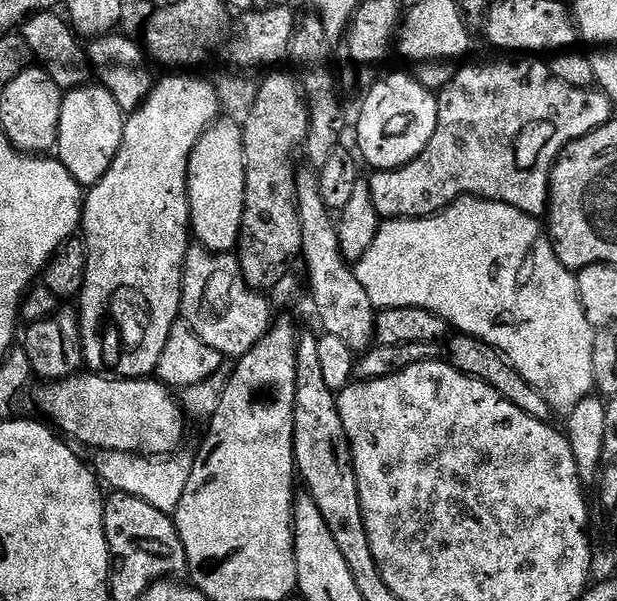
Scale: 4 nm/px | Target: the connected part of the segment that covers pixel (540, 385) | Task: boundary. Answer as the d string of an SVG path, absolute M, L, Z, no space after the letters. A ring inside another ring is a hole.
M471 195L458 198L447 209L441 209L439 213L433 213L430 217L399 217L397 219L383 220L372 247L368 247L368 255L362 257L356 272L360 283L364 283L364 287L370 292L370 298L372 298L379 310L420 307L421 309L441 312L452 319L454 317L459 327L462 328L459 330L463 334L479 338L491 345L498 343L496 342L498 339L498 325L507 325L510 328L511 341L510 353L508 352L509 360L522 375L533 382L537 389L550 391L554 381L559 381L566 388L567 395L574 397L573 399L581 399L595 392L596 358L594 356L594 335L596 327L586 314L586 307L582 303L582 296L578 290L577 276L562 264L553 240L544 232L543 222L539 218L531 217L530 214L516 208L515 205L506 205L503 201L494 201L488 197Z

